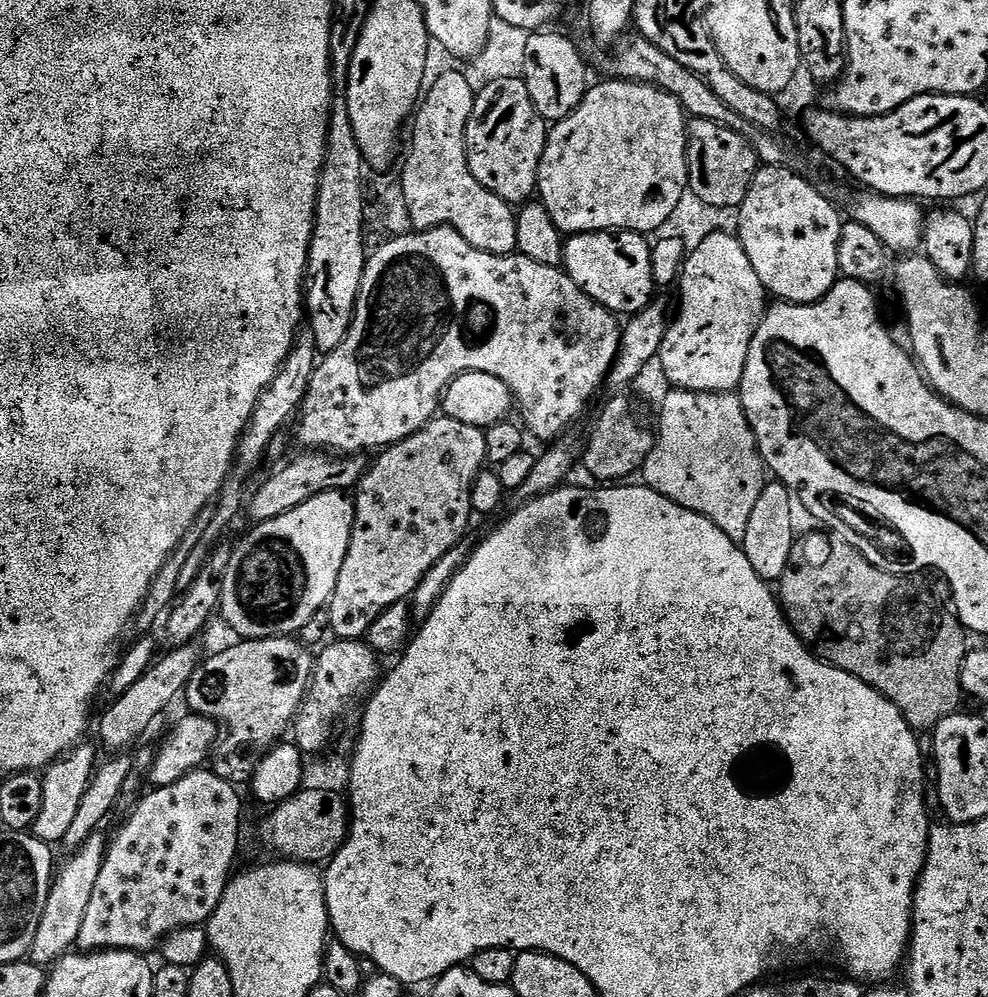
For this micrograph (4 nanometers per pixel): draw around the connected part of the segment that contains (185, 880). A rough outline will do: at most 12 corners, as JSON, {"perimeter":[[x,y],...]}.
{"perimeter":[[197,770],[107,841],[81,953],[148,954],[207,925],[240,796]]}

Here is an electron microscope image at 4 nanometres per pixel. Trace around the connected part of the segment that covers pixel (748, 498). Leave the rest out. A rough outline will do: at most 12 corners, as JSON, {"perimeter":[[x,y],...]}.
{"perimeter":[[736,392],[666,395],[643,483],[743,545],[766,483]]}

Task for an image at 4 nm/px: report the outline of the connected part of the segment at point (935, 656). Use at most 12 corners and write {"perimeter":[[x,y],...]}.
{"perimeter":[[824,530],[778,599],[914,730],[960,704],[966,629]]}

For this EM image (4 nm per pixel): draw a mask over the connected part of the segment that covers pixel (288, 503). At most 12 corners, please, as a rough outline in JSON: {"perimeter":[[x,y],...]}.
{"perimeter":[[304,450],[246,504],[261,524],[323,492],[355,489],[360,454]]}

